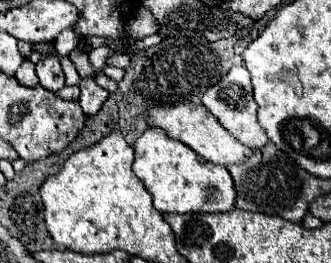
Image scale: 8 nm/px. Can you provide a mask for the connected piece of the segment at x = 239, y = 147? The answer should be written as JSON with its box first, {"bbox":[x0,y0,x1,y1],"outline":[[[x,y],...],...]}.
{"bbox":[148,103,254,167],"outline":[[[180,103],[180,105],[174,105],[174,107],[154,107],[148,113],[148,123],[156,125],[156,127],[162,127],[172,139],[182,141],[184,145],[194,149],[198,155],[202,155],[204,159],[208,159],[216,165],[224,165],[224,167],[238,165],[238,163],[244,163],[254,153],[252,147],[242,145],[238,139],[234,139],[230,135],[230,131],[226,131],[216,121],[216,117],[210,115],[208,109],[204,109],[202,105],[196,105],[196,103]]]}

